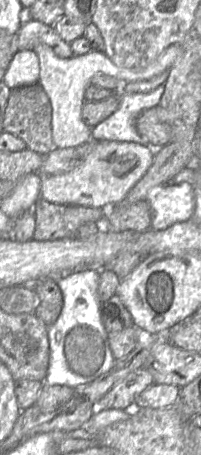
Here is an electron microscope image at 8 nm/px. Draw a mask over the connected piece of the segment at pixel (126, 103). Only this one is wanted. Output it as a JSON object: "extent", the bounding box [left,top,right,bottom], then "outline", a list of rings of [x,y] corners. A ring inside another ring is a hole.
{"extent":[92,84,164,145],"outline":[[[164,84],[150,92],[122,93],[117,110],[92,128],[92,140],[122,141],[149,145],[136,128],[136,118],[144,110],[160,105]]]}

